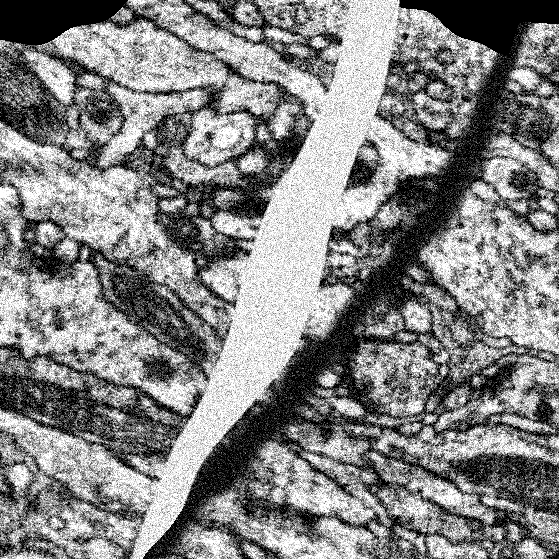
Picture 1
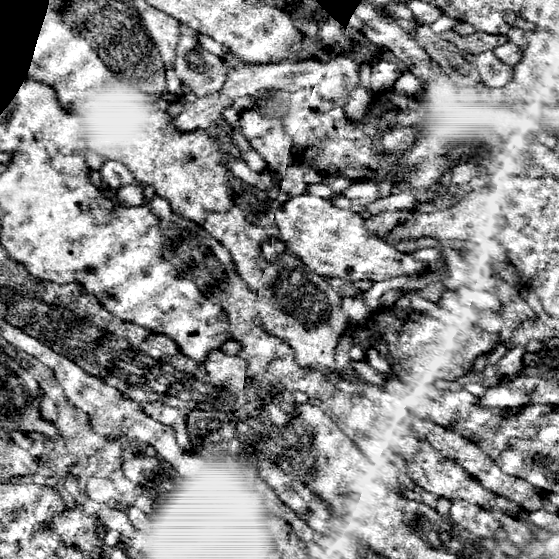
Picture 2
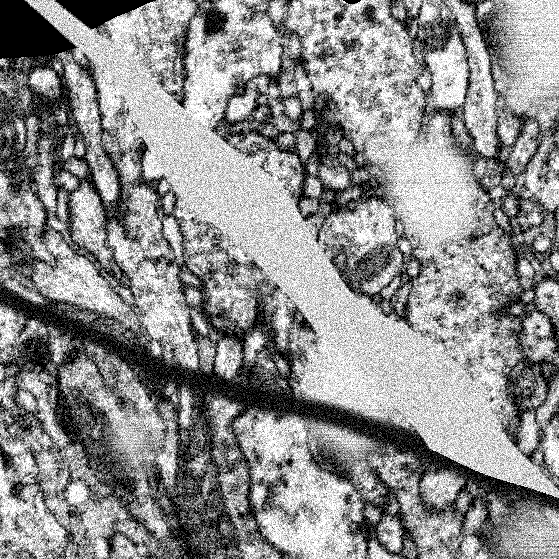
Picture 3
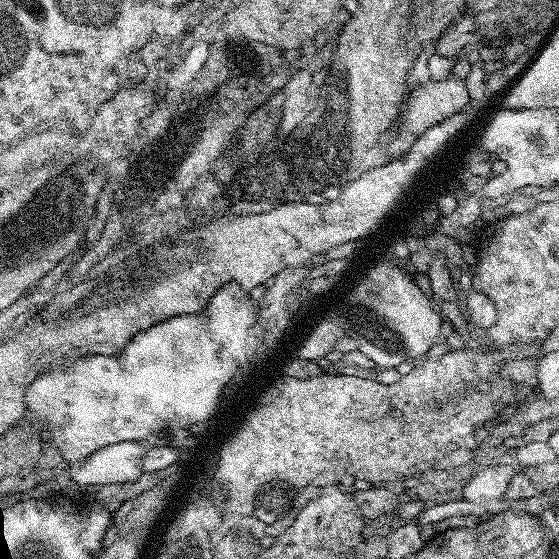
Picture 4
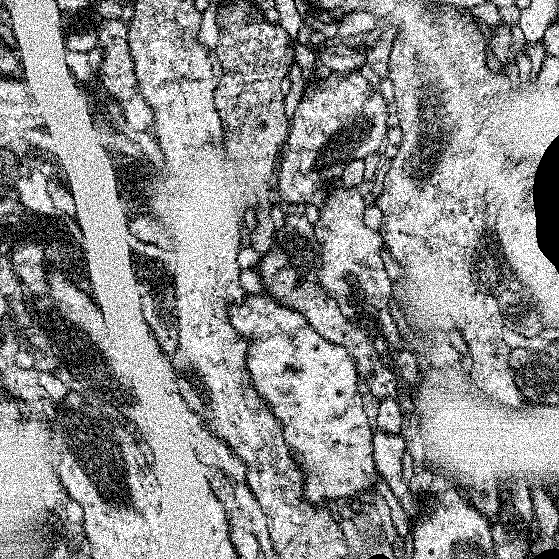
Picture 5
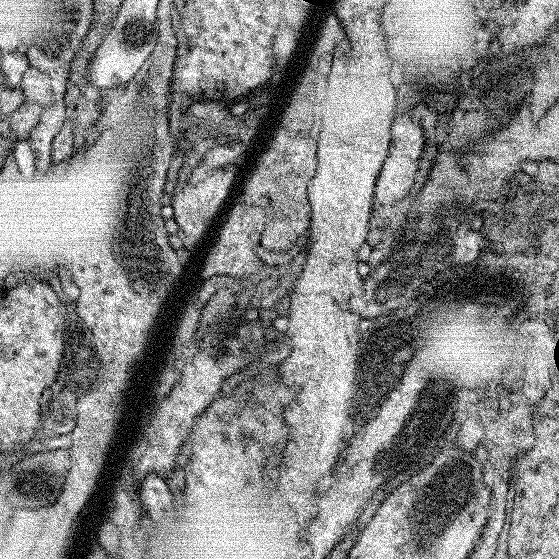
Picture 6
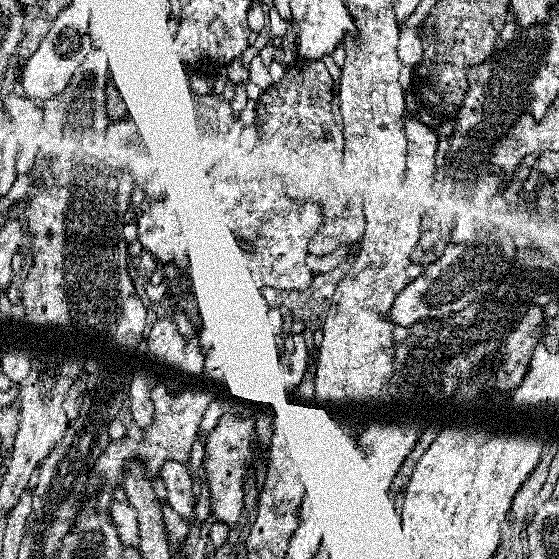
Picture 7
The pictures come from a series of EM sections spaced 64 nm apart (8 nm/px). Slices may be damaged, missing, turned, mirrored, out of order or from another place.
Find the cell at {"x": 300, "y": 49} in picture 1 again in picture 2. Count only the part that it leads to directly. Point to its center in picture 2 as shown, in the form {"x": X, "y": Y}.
{"x": 402, "y": 11}

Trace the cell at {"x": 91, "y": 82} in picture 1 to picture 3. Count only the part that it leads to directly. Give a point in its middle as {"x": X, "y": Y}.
{"x": 555, "y": 438}

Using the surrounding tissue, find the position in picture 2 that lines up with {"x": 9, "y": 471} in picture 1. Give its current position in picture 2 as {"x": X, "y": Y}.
{"x": 37, "y": 402}

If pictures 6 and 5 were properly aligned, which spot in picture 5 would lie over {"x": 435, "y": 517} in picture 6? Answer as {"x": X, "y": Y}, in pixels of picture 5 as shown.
{"x": 95, "y": 456}

